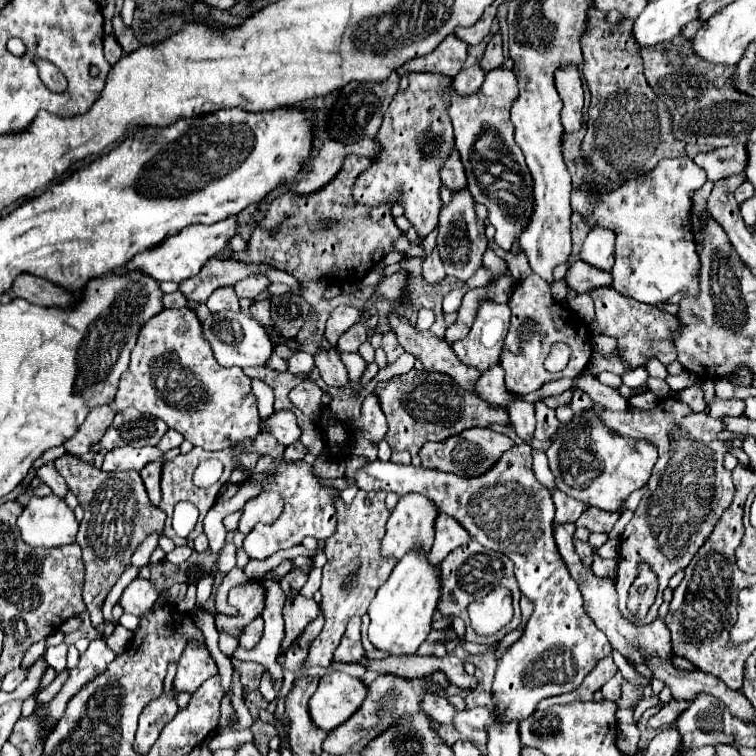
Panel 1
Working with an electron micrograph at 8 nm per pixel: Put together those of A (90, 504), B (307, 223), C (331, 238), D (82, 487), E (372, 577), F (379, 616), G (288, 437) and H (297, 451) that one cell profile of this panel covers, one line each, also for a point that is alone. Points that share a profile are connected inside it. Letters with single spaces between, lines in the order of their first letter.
A D
B C
E
F
G
H

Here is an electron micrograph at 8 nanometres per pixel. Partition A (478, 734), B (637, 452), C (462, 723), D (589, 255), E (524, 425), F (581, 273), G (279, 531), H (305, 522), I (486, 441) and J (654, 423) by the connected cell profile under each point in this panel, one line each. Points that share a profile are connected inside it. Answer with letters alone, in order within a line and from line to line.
A C
B
D
E
F
G H
I
J

